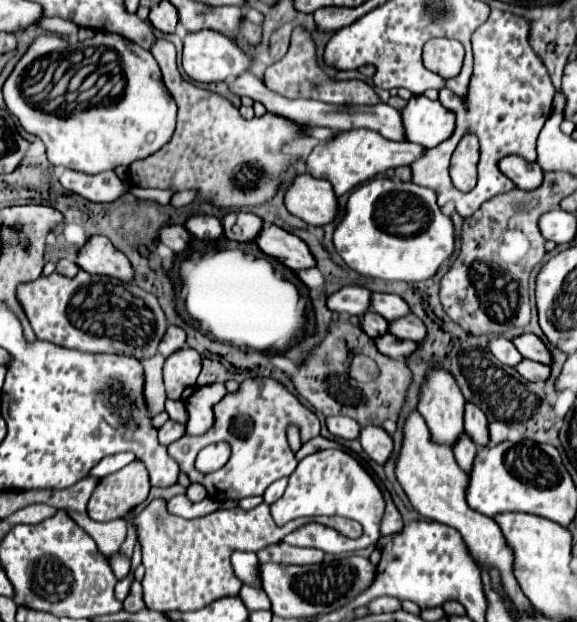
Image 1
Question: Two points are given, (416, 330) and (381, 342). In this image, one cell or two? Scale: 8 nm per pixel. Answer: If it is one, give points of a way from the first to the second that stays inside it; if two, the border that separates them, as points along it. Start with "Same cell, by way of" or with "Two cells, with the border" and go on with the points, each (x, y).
Two cells, with the border (389, 332), (392, 333), (392, 335), (399, 337), (400, 339), (418, 342)

